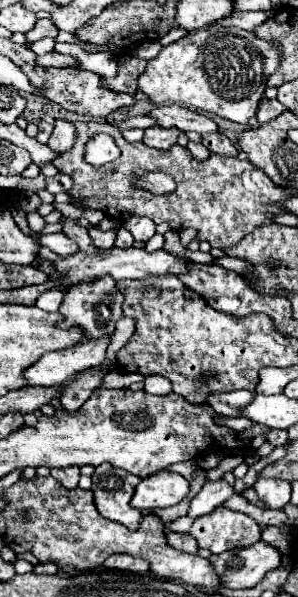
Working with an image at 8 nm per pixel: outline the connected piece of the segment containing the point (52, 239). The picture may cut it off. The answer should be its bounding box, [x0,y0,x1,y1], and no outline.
[32,232,78,254]

